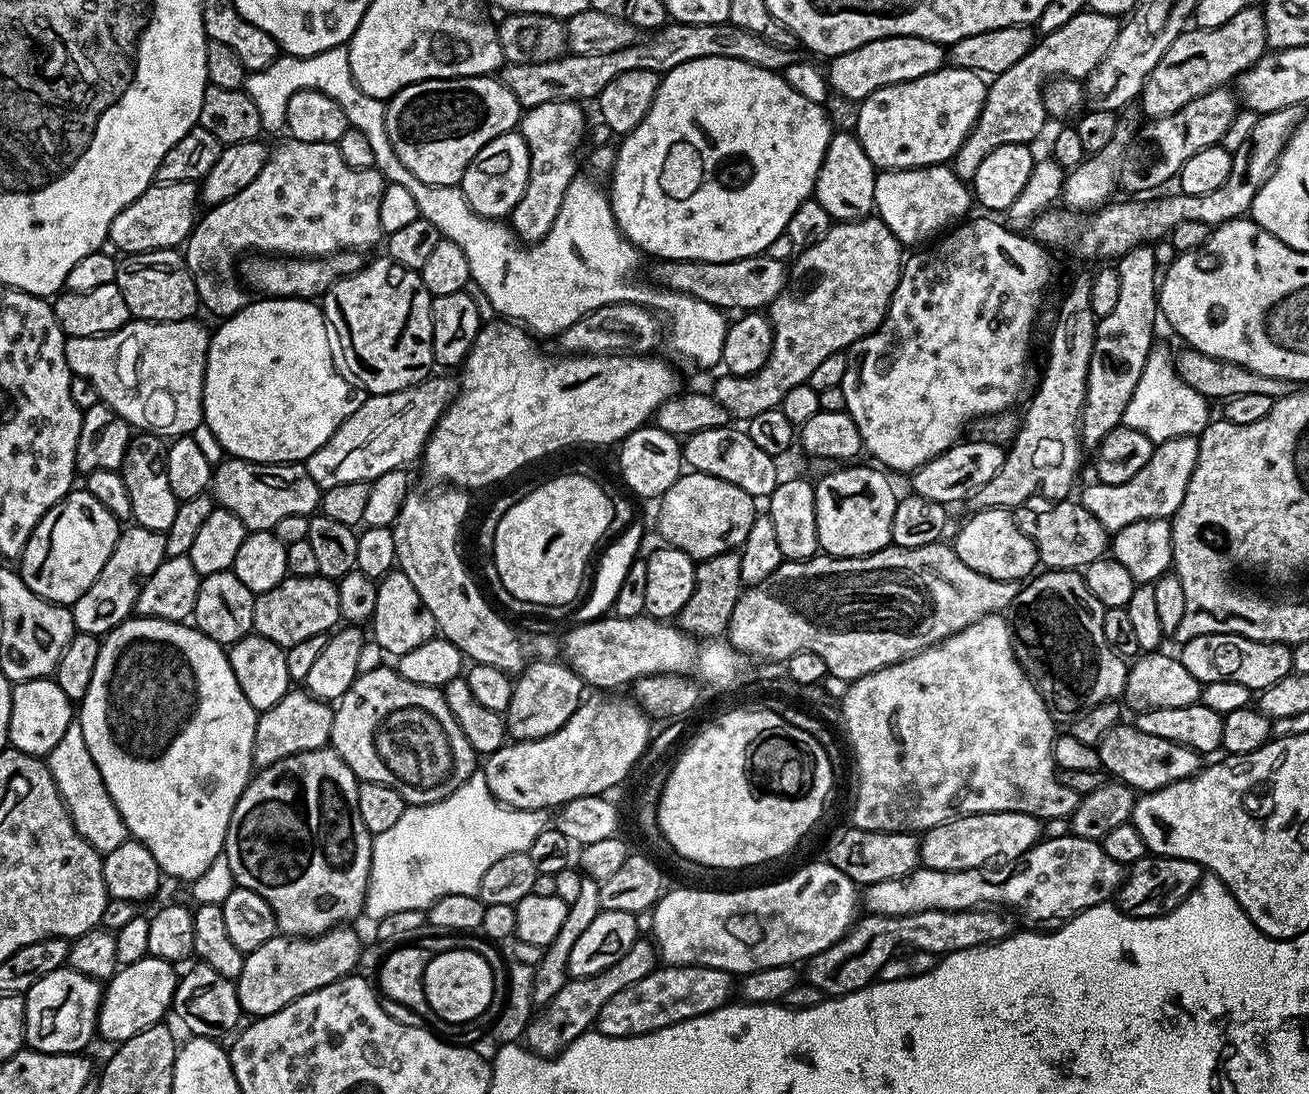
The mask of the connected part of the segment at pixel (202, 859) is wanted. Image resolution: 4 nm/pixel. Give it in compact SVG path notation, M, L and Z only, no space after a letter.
M133 615L101 639L98 662L94 666L94 678L90 678L90 690L86 690L84 699L78 704L78 722L82 726L82 734L86 737L90 758L94 758L94 766L98 766L98 774L102 774L106 790L114 806L118 806L122 822L126 822L129 837L139 840L146 846L146 850L150 850L150 854L154 854L154 862L158 862L165 877L173 876L174 879L185 882L197 880L199 876L206 874L206 866L210 866L210 862L217 860L223 853L224 839L228 833L230 818L234 814L234 806L254 772L252 747L257 715L256 708L246 702L246 694L242 694L238 678L234 678L234 670L228 661L225 645L214 642L191 623Z

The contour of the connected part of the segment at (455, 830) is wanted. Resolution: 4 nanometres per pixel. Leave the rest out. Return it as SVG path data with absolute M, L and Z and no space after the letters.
M474 774L454 794L442 798L433 804L417 804L405 807L402 818L390 826L390 830L382 830L372 841L371 882L364 899L365 917L378 922L390 914L398 914L398 910L427 910L432 904L446 894L476 895L482 882L482 874L490 870L498 858L515 852L527 852L528 847L538 838L538 834L546 826L545 813L523 812L520 808L509 808L494 798L490 786L486 786L486 778L482 774Z

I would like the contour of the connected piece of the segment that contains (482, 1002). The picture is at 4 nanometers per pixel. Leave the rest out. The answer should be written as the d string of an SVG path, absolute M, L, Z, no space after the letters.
M452 948L449 952L440 952L424 966L424 989L428 1004L442 1018L445 1025L468 1024L471 1020L476 1020L492 1004L492 995L496 992L496 980L492 977L492 968L488 965L488 960L484 956L479 956L476 952L471 952L468 948Z

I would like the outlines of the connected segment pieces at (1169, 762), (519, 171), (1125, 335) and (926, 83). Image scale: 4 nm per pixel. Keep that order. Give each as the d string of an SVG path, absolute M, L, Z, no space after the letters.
M1121 722L1100 739L1101 769L1113 781L1127 784L1137 793L1153 792L1159 788L1170 786L1179 780L1189 780L1202 767L1201 753L1184 744L1170 742L1166 738L1154 738L1154 734L1146 734L1131 723Z
M513 130L494 138L494 142L486 142L486 146L478 150L470 166L466 166L458 188L480 217L504 218L518 206L522 190L526 190L526 178L529 174L530 150L519 131Z
M1140 244L1126 255L1119 257L1115 265L1121 290L1118 302L1110 314L1099 317L1094 338L1094 354L1090 354L1090 370L1086 374L1086 398L1084 409L1080 415L1080 438L1085 449L1095 450L1100 447L1102 438L1110 434L1110 430L1121 427L1126 410L1126 402L1130 402L1130 394L1134 394L1134 386L1138 386L1138 378L1142 378L1142 370L1153 350L1152 323L1158 320L1158 265L1151 246Z
M945 66L934 74L926 74L910 82L882 86L882 90L874 90L874 94L859 101L854 135L862 150L866 150L866 158L870 158L870 162L880 170L947 165L970 134L987 93L988 84L981 73Z

